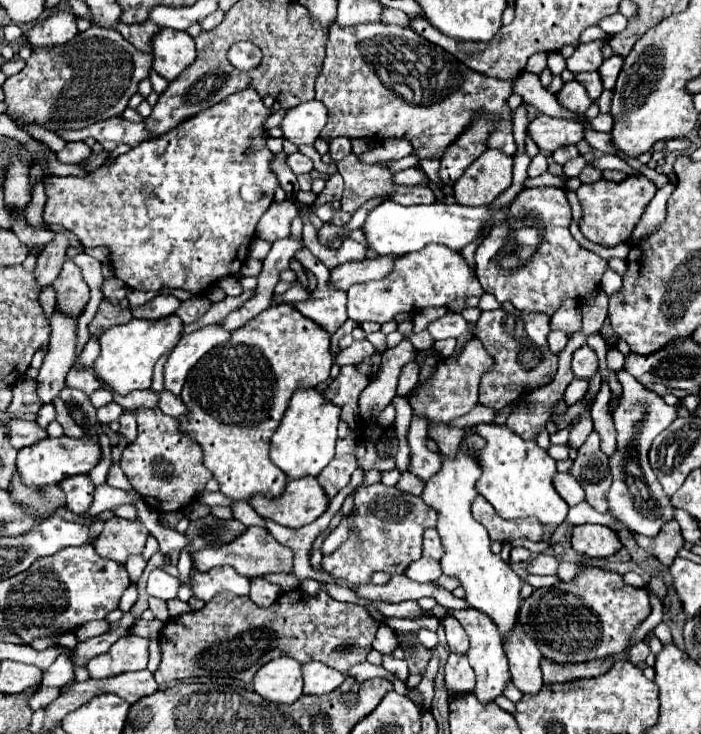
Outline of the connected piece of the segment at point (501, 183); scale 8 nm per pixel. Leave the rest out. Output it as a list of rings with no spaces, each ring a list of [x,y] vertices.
[[[499,150],[483,152],[453,186],[457,204],[487,206],[511,186],[513,156]]]

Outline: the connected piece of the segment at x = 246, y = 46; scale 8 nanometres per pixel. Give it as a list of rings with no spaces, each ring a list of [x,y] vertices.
[[[237,42],[235,46],[231,46],[227,58],[233,62],[235,68],[251,70],[251,68],[259,66],[261,50],[255,44],[251,44],[251,42]]]

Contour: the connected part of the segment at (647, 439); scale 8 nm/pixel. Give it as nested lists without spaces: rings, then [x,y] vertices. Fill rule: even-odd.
[[[621,370],[617,374],[623,394],[621,394],[621,404],[613,412],[613,422],[617,428],[617,454],[609,458],[611,474],[613,474],[613,484],[609,490],[609,514],[621,522],[629,532],[643,534],[653,538],[655,534],[661,532],[661,528],[675,520],[675,508],[671,504],[671,498],[663,492],[655,472],[649,466],[647,460],[647,450],[651,442],[655,440],[657,434],[663,432],[675,418],[677,418],[677,406],[667,406],[663,398],[657,394],[651,394],[627,374],[627,370]]]

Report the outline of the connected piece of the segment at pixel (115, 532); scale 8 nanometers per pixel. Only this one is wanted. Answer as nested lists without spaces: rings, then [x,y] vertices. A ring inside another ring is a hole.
[[[118,518],[114,522],[105,522],[105,528],[93,546],[101,558],[125,564],[127,556],[143,552],[148,535],[147,528],[138,519],[128,522]]]

